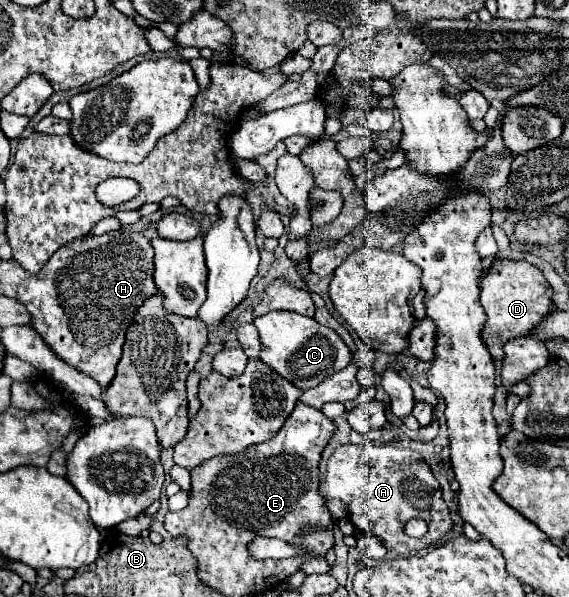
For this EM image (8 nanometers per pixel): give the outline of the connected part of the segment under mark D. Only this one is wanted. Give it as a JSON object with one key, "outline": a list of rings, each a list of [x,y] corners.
{"outline":[[[496,260],[482,278],[480,288],[480,304],[488,316],[482,334],[492,358],[502,358],[502,346],[508,340],[530,336],[532,328],[536,328],[552,312],[552,286],[546,282],[544,274],[528,262]]]}

